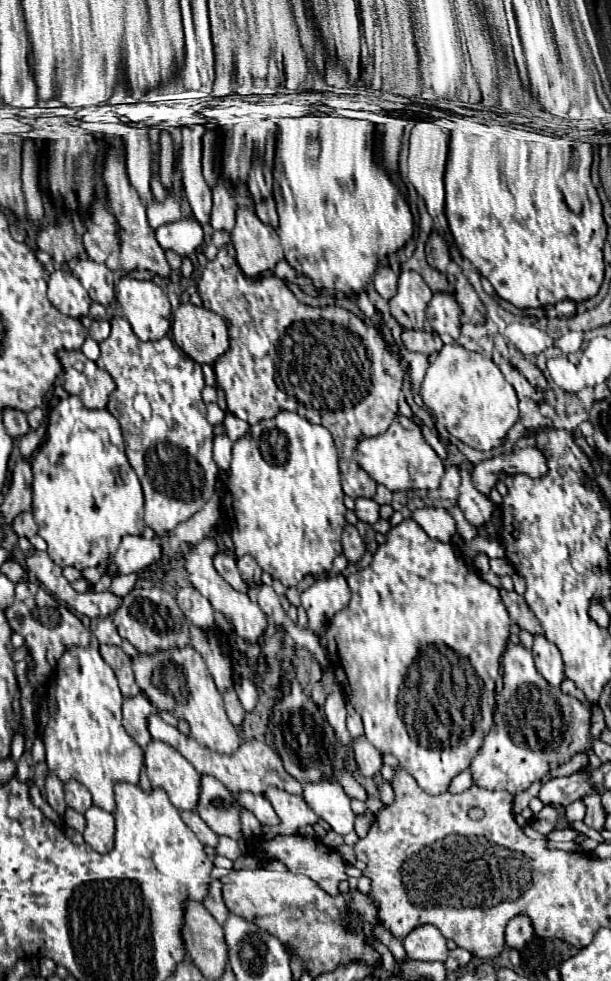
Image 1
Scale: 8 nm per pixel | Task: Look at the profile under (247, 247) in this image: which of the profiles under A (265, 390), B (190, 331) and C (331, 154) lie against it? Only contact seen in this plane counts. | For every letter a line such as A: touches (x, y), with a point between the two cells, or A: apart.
A: touches (242, 271)
B: apart
C: touches (280, 242)

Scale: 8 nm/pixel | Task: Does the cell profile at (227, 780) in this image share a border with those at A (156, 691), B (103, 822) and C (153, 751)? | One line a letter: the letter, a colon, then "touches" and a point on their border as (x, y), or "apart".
A: touches (213, 749)
B: apart
C: touches (179, 752)

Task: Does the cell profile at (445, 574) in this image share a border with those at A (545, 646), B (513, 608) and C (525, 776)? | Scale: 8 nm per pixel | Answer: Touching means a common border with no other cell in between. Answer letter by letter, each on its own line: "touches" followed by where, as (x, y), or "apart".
A: apart
B: touches (504, 605)
C: touches (501, 657)

